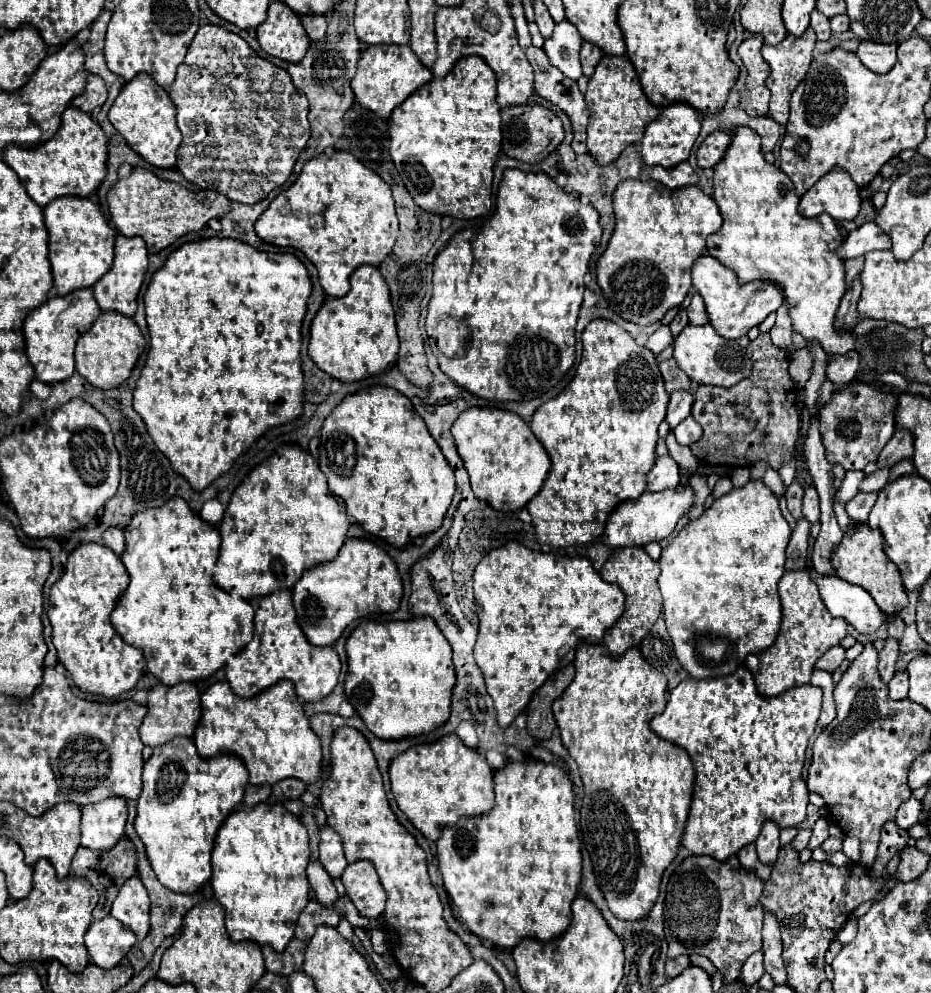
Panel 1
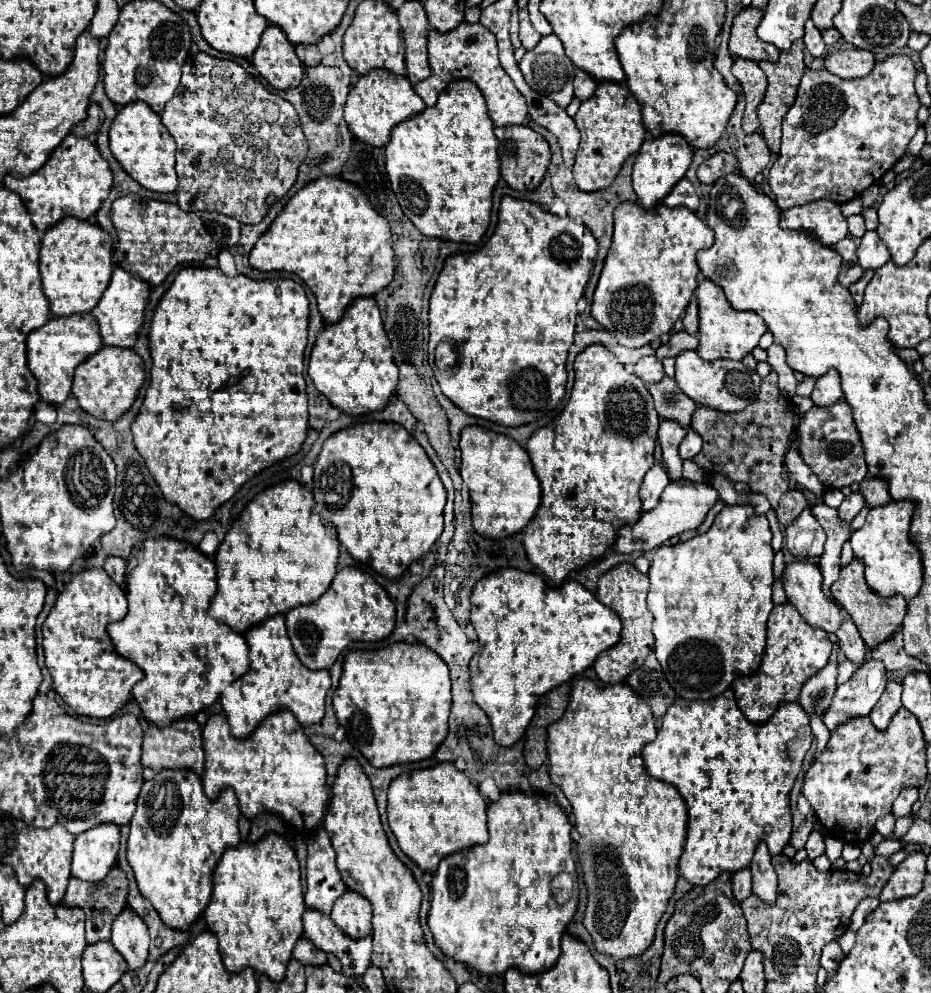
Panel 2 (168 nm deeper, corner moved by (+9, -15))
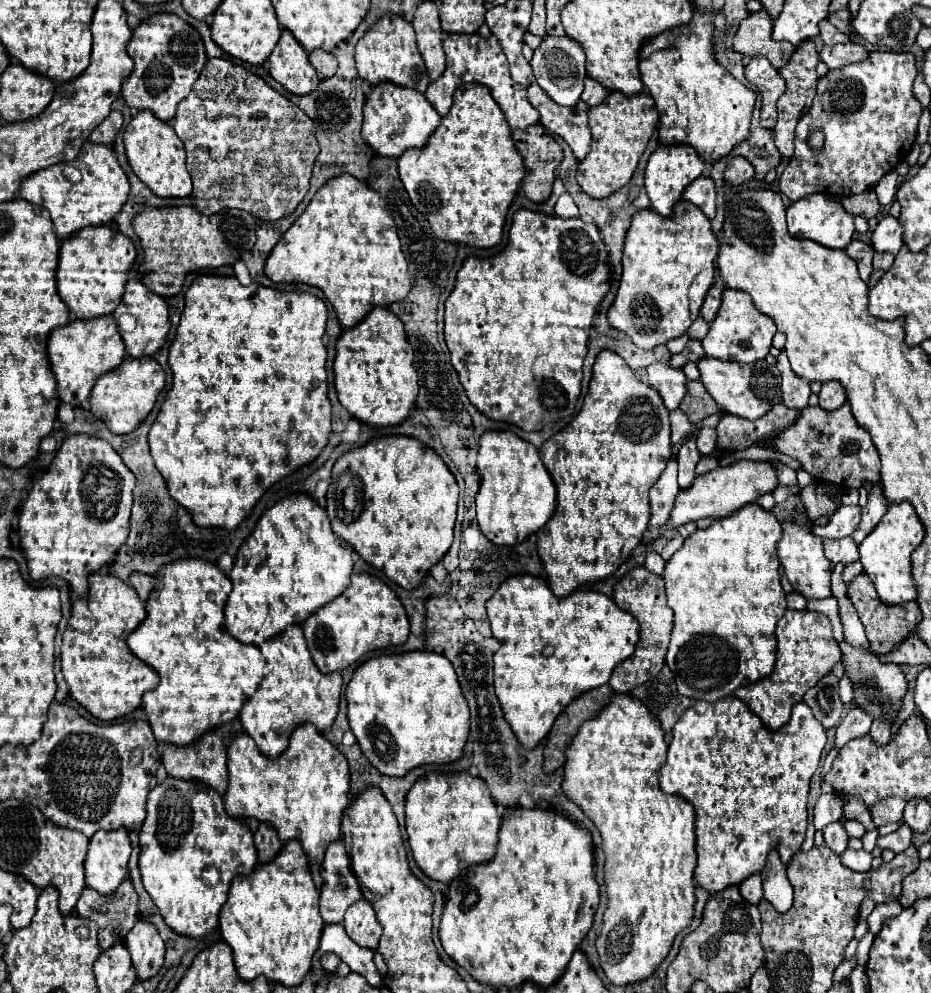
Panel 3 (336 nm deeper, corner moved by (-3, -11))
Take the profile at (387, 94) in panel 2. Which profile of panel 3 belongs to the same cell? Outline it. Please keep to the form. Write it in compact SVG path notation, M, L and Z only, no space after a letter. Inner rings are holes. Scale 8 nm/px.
M378 84L372 88L364 104L364 124L362 138L366 144L384 158L400 158L410 148L424 148L432 132L440 126L440 116L432 104L420 94L410 92L410 88L394 88L394 84Z

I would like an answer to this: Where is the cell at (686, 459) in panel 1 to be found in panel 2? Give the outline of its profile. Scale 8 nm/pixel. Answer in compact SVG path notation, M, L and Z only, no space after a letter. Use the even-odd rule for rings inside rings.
M692 460L683 462L683 478L691 482L703 482L705 480L705 472L696 466Z

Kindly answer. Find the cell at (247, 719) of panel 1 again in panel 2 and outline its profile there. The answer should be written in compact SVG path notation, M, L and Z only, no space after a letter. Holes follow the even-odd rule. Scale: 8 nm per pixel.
M290 710L272 712L246 738L234 738L226 716L212 714L202 728L202 742L202 786L206 796L214 798L222 788L230 786L246 818L252 820L258 812L278 812L278 816L292 824L300 836L310 834L322 822L328 804L324 760Z

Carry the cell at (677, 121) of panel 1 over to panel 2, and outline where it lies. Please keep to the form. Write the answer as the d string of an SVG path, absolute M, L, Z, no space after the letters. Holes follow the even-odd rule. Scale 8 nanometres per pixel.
M666 132L658 138L644 140L644 144L634 160L634 172L632 172L634 192L638 194L638 202L644 208L652 208L654 204L662 202L662 198L672 190L672 186L686 174L686 170L692 162L692 152L694 152L694 148L680 134Z

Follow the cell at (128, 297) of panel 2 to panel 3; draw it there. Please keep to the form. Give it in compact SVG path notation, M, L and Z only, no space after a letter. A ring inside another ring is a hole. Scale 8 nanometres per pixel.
M130 280L126 284L122 302L118 304L112 318L116 321L118 331L124 338L128 356L132 356L132 358L154 356L164 346L168 330L170 330L170 316L168 316L168 306L166 306L164 298L150 294L150 290L140 280Z

